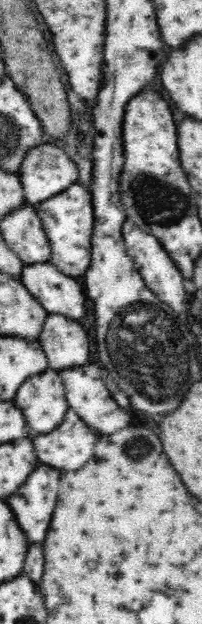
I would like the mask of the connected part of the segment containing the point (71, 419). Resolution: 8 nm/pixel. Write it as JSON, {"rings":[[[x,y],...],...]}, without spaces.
{"rings":[[[68,407],[63,422],[47,434],[33,437],[38,464],[57,470],[79,470],[93,456],[99,435]]]}

